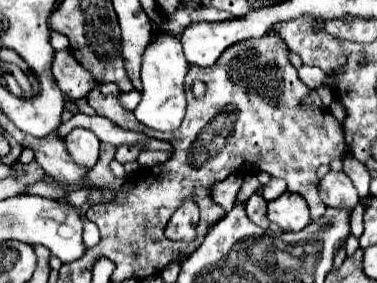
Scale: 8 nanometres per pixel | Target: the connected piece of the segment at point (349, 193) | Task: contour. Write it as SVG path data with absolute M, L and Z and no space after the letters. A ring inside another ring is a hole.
M330 170L318 182L318 194L326 206L352 210L358 202L358 192L354 192L352 180L344 172L332 172Z

